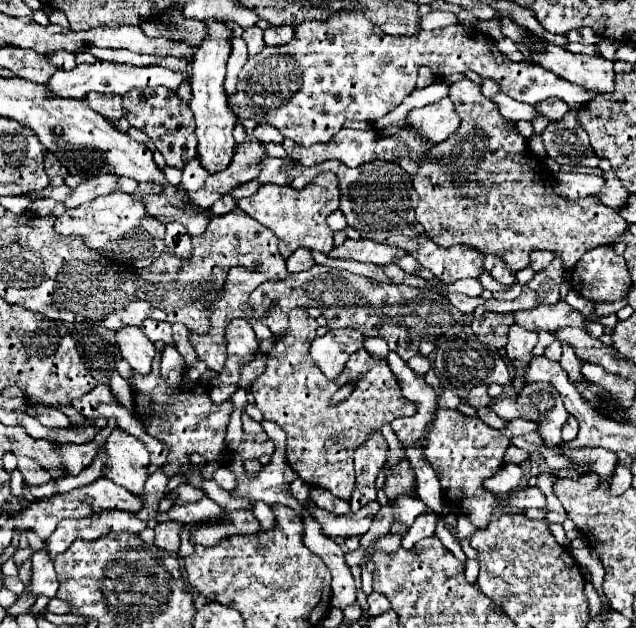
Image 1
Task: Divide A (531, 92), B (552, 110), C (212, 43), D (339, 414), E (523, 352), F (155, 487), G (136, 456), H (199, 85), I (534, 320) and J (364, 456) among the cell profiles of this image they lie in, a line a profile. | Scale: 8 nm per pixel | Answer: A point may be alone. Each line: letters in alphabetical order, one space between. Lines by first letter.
A
B
C H
D
E
F
G
I
J

